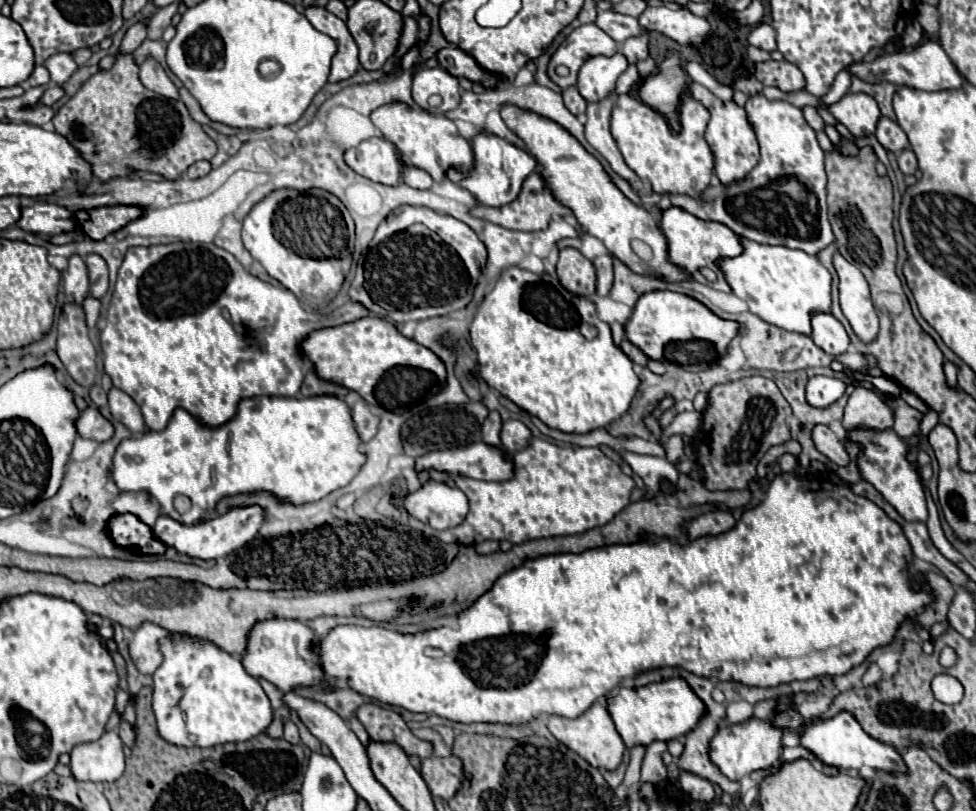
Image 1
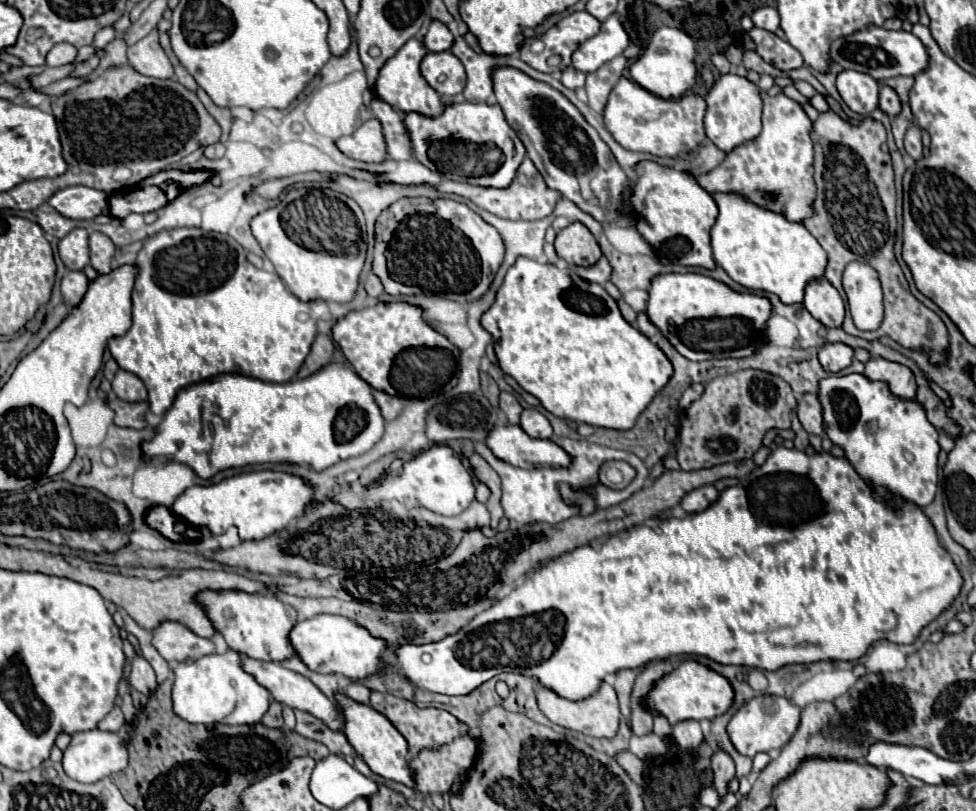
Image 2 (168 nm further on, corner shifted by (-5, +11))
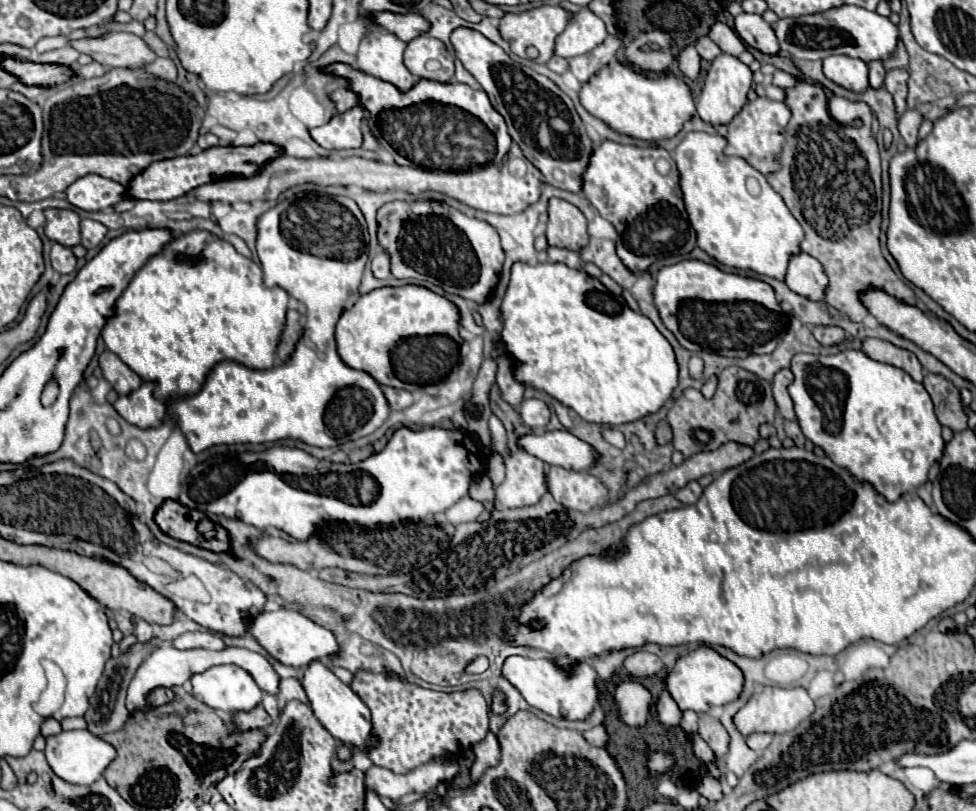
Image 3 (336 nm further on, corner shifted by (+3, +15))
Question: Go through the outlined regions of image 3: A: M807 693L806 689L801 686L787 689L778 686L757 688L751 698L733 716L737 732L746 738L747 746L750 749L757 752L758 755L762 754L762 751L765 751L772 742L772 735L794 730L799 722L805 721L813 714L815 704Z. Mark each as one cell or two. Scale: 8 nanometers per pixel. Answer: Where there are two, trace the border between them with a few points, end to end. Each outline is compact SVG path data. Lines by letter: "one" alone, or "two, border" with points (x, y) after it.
A: two, border (771, 736), (766, 732), (753, 732), (746, 738)

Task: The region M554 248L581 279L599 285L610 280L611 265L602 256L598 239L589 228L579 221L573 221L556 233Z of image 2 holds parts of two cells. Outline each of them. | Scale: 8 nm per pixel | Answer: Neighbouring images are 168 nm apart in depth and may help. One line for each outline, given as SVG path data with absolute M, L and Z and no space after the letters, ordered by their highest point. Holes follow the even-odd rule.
M573 221L556 233L556 236L555 251L570 267L578 265L588 269L602 256L598 239L595 239L589 228L579 221Z
M601 256L600 259L597 260L597 263L595 263L595 265L590 265L588 269L583 269L582 266L575 265L572 267L572 271L579 275L581 279L602 286L610 280L612 270L606 257Z

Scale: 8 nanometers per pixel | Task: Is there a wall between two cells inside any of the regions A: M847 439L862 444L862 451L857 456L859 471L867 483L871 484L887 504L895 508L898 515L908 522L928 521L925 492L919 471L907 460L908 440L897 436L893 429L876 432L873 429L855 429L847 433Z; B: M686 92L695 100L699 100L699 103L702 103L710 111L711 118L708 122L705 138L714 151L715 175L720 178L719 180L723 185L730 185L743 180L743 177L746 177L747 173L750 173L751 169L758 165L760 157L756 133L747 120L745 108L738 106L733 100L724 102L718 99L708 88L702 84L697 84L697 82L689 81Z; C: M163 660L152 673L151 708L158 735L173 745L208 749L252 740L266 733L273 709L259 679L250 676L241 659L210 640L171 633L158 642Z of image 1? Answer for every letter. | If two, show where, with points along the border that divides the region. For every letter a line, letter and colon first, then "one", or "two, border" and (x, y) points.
A: one
B: one
C: one

